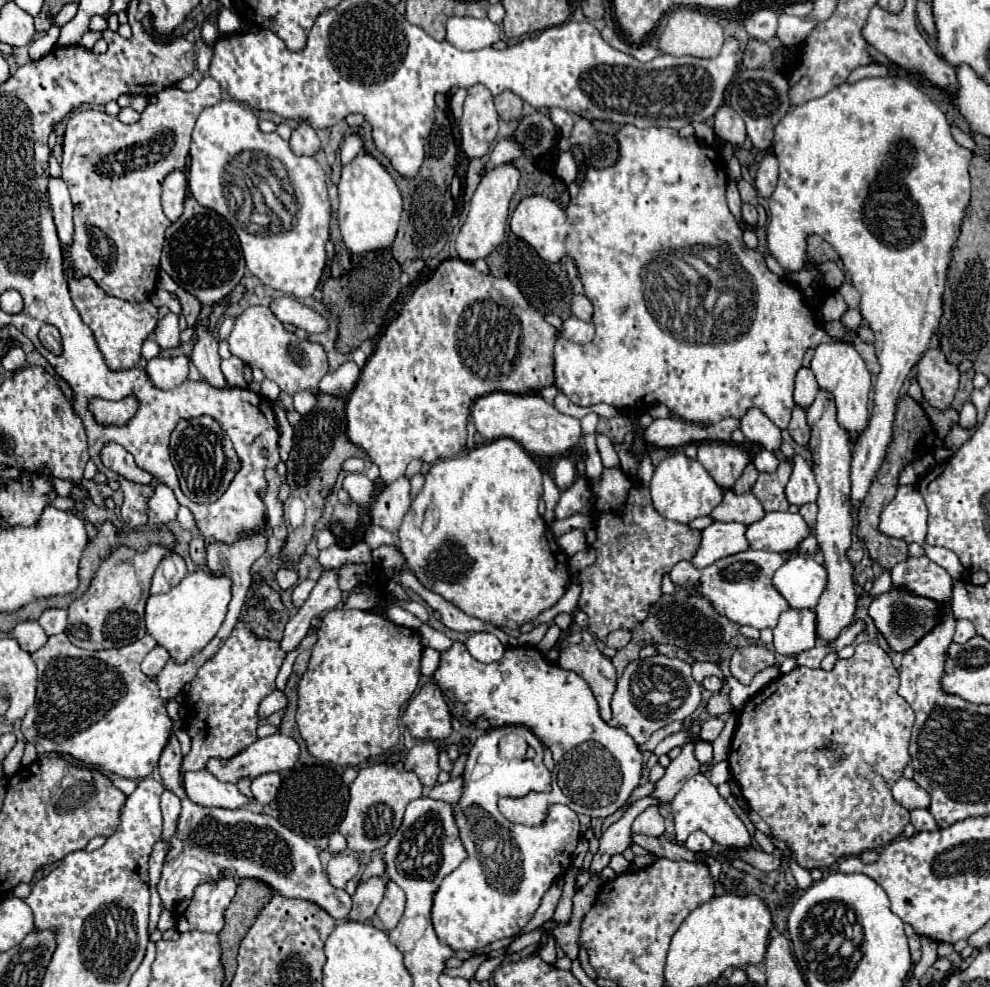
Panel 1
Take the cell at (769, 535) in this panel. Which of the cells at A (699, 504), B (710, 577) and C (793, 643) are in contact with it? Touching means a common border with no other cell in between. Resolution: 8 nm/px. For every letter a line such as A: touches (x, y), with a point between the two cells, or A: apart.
A: apart
B: touches (765, 550)
C: apart

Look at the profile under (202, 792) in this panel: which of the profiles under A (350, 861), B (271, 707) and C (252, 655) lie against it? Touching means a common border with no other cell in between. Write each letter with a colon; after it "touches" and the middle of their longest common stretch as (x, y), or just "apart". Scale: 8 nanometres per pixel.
A: apart
B: apart
C: touches (194, 769)

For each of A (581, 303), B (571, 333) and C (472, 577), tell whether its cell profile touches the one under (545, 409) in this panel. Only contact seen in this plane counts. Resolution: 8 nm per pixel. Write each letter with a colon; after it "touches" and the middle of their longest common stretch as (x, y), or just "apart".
A: apart
B: apart
C: touches (516, 441)

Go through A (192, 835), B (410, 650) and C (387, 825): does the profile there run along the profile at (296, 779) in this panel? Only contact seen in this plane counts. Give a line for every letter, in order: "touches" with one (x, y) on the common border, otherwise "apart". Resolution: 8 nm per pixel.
A: touches (293, 830)
B: touches (307, 749)
C: touches (345, 807)

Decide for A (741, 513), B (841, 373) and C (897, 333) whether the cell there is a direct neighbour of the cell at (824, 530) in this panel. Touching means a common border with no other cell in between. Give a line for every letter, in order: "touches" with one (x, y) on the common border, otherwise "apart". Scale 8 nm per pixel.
A: apart
B: touches (835, 414)
C: touches (850, 478)

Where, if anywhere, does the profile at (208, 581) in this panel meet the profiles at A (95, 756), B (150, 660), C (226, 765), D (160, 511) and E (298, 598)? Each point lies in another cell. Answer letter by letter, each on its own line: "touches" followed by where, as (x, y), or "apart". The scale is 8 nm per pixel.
A: touches (153, 638)
B: touches (165, 650)
C: apart
D: apart
E: apart

